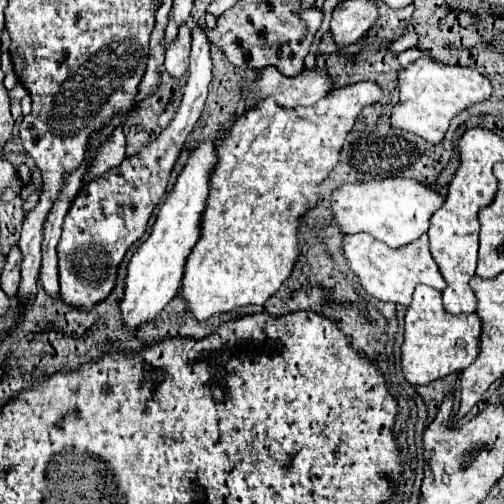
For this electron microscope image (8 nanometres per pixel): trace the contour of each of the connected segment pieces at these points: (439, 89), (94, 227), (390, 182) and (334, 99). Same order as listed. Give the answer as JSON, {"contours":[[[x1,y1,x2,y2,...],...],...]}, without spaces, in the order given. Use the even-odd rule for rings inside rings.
{"contours":[[[428,56,418,58,410,66,398,70,398,88,400,104,392,108,390,124,404,132,412,132,432,144,438,144,444,138,450,120,460,110,482,102,492,94,490,82,478,70,460,64,442,64]],[[194,26,192,28,192,52,190,52,188,82,186,82,186,88,184,88,182,106,176,112,176,118,170,122,168,130,164,130,164,134,160,134,160,138,156,138,156,142,152,142,152,146,148,146,148,150,140,150,140,154,134,154,132,158,126,158,120,166,116,166,116,170,108,170,108,174,102,174,96,182,92,182,92,186,84,188,78,194,78,198,74,200,70,212,64,218,62,238,60,238,60,244,58,244,58,274,60,274,60,294,68,304,74,304,78,308,92,308,96,302,104,300,110,294,110,290,114,288,116,270,118,270,126,250,136,240,142,238,142,234,148,228,148,220,150,220,154,208,158,206,160,198,166,192,172,166,174,166,174,162,176,162,192,126,196,124,196,120,202,114,202,106,204,106,206,96,208,96,210,80,212,80,210,42,208,42,208,36,206,36,204,28]],[[384,178,362,184,342,184,332,192,332,222,344,234,366,232,390,248,406,246,428,232,430,216,442,206,444,198,430,190,426,184,408,178]],[[356,82,328,92,310,108,280,108,268,100,262,102,262,106,250,108,236,116,228,126,228,132,224,132,224,136,214,142,216,164,208,180,210,194,200,222,200,236,186,260,180,286,180,296,186,304,186,310,192,312,196,320,208,320,210,316,230,312,236,306,264,304,290,276,298,256,296,232,300,214,312,206,320,182,336,166,340,146,344,144,354,118,362,112,364,106,374,104,380,98,380,86,374,82]]]}

